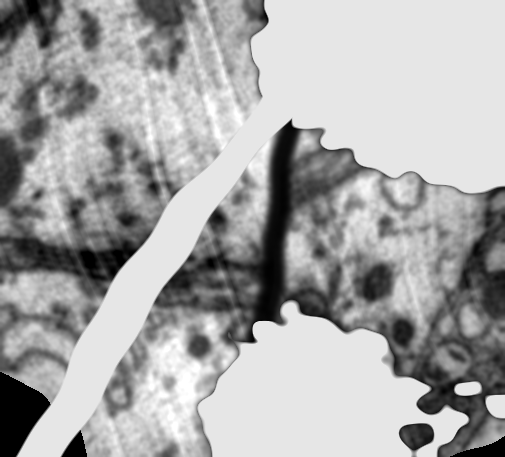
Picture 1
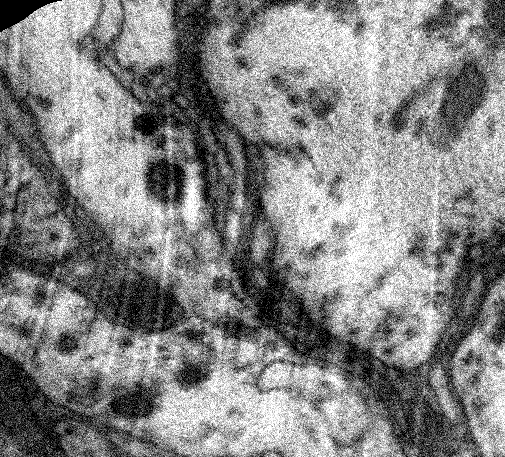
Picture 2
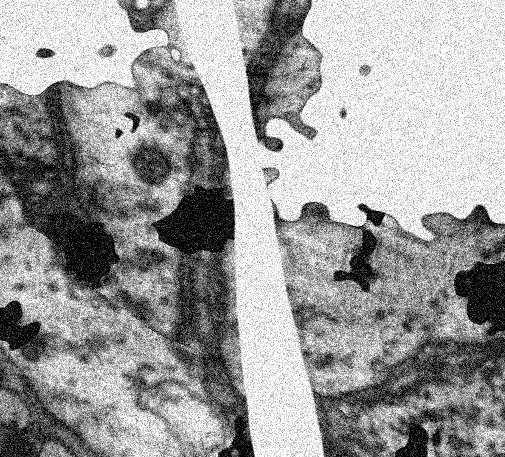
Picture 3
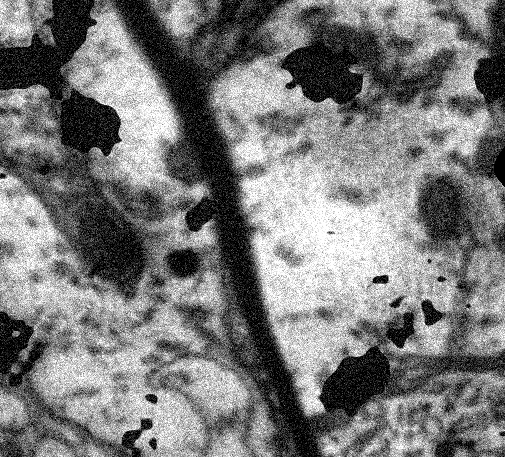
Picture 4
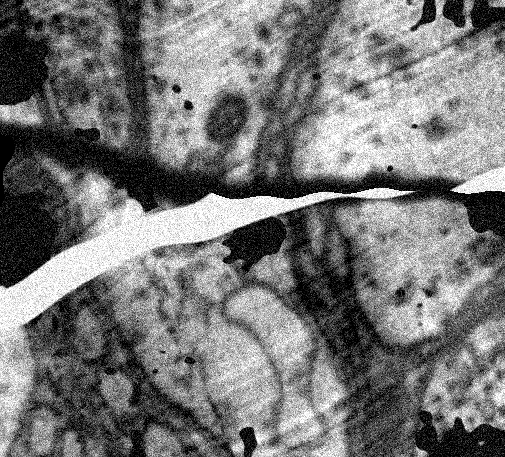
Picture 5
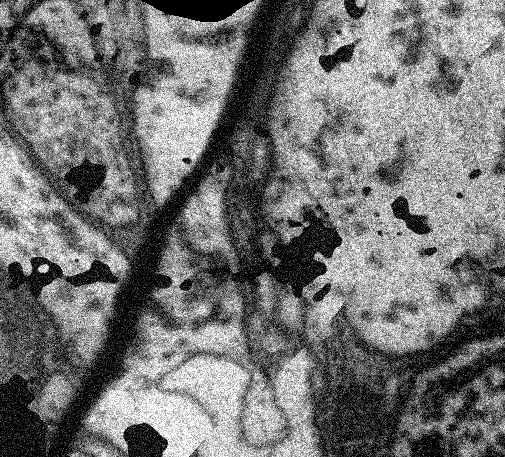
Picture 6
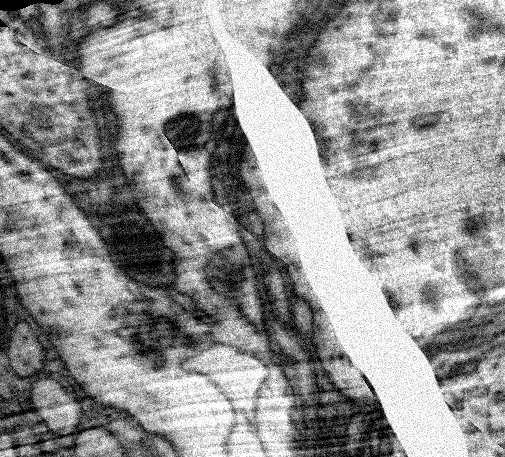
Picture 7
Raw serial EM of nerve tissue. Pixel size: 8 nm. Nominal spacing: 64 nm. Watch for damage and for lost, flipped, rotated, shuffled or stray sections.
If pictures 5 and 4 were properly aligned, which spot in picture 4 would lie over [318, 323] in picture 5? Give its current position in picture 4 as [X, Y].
[254, 372]

